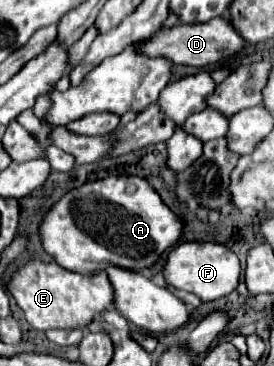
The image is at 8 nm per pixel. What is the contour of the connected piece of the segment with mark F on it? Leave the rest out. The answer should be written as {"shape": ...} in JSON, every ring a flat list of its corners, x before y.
{"shape":[[181,242,167,252,167,260,163,266,163,278,171,288,191,292,201,298,201,302,211,302,231,294,239,284,239,258,225,246,217,242]]}

